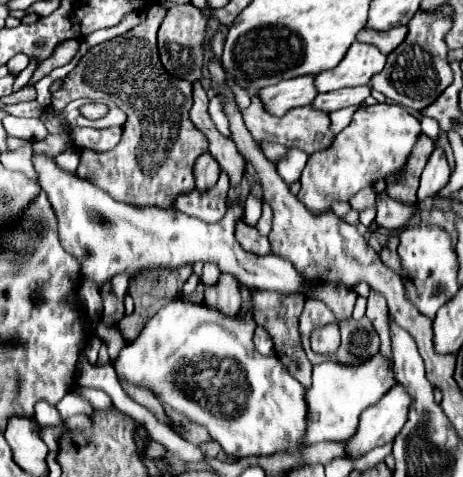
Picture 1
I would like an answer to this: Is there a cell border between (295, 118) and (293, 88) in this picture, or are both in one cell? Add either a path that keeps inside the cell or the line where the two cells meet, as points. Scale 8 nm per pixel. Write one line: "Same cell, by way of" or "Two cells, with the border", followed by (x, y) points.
Two cells, with the border (258, 93), (265, 108), (272, 115), (284, 116), (290, 109), (312, 104)

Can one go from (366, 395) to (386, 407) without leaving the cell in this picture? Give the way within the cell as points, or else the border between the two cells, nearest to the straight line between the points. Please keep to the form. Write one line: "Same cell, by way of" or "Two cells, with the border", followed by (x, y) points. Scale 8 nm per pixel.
Two cells, with the border (345, 444), (349, 438), (353, 437), (353, 434), (356, 434), (361, 414), (368, 407), (380, 401), (390, 389), (393, 389), (398, 384)

